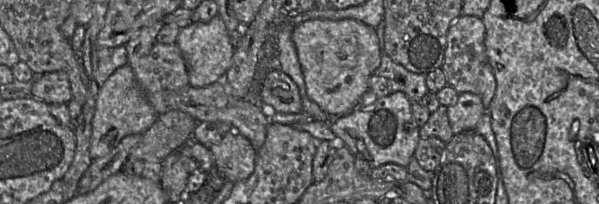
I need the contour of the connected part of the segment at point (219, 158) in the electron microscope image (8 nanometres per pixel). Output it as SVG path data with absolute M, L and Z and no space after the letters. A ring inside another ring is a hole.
M230 131L223 135L219 144L209 150L213 156L213 166L227 181L236 183L247 179L255 169L256 149L241 134Z

